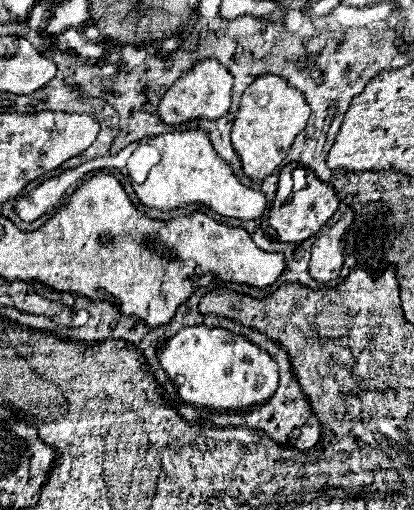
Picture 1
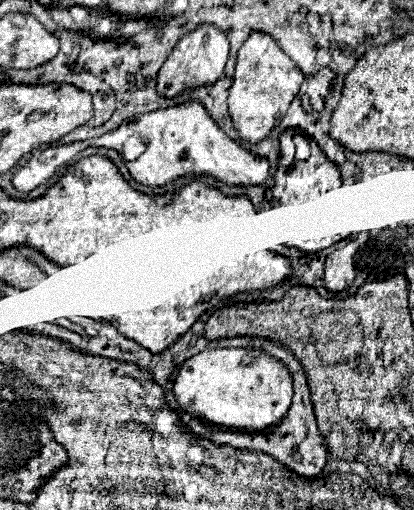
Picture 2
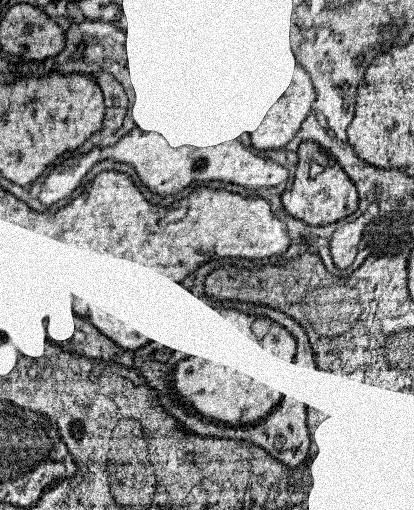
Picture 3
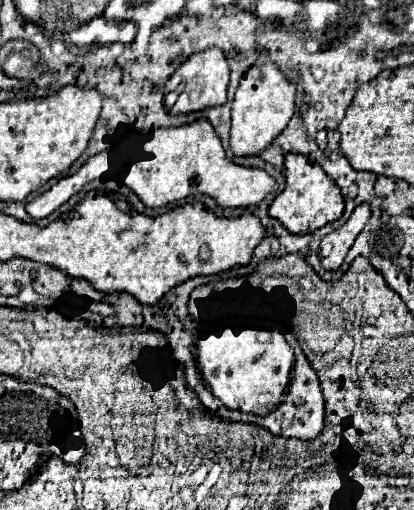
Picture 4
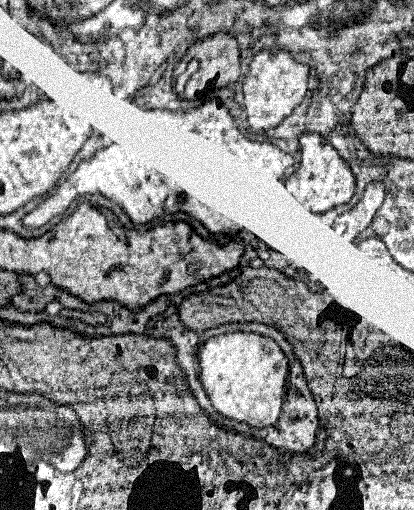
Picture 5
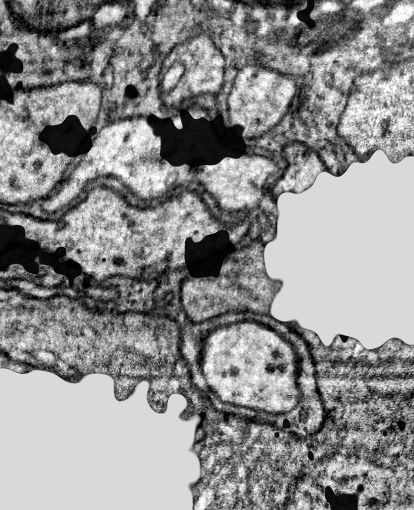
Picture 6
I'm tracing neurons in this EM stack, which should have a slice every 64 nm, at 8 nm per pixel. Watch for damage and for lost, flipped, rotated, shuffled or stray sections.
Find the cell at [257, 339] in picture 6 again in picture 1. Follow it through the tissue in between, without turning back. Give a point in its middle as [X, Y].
[221, 370]

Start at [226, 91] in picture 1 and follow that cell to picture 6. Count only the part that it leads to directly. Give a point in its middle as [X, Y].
[203, 62]

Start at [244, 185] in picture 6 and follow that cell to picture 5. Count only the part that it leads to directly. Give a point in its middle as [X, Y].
[146, 181]

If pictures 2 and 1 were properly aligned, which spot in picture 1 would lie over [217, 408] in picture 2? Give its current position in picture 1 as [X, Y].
[211, 385]

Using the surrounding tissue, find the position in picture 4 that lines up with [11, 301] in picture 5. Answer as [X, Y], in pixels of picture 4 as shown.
[24, 284]

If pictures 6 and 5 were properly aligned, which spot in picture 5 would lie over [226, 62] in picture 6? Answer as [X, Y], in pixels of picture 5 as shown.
[241, 52]

